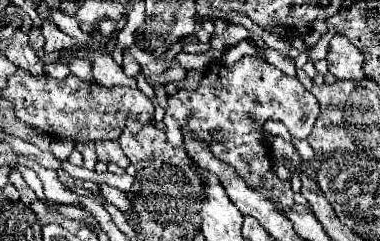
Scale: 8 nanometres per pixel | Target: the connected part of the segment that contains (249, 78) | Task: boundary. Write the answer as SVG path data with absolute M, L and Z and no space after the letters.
M245 55L233 67L225 67L219 59L211 61L195 91L177 91L169 97L163 123L171 145L183 147L183 131L195 133L207 147L211 147L211 153L217 159L233 165L239 177L257 189L257 193L263 193L263 197L279 203L281 207L291 207L295 203L291 181L277 177L271 155L265 153L263 125L269 119L281 121L291 135L307 139L317 115L317 99L299 83L299 79L283 75L259 57Z

